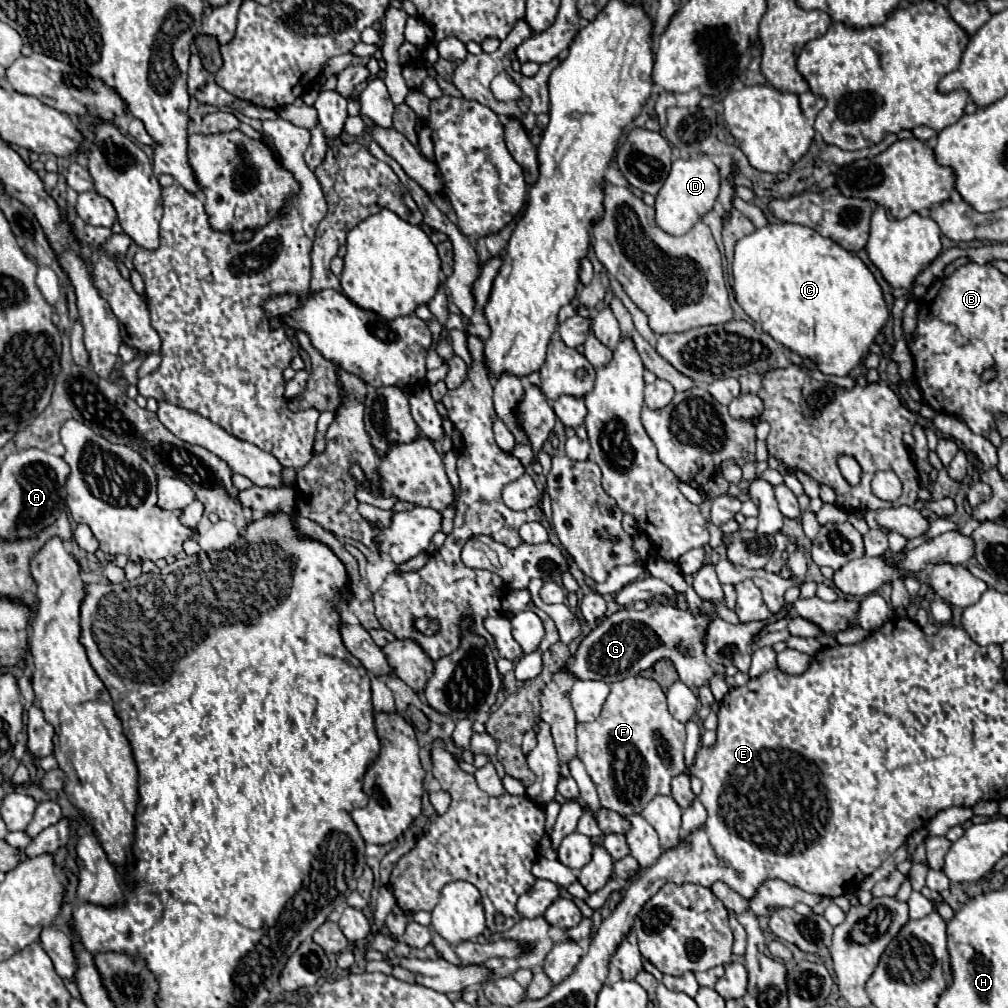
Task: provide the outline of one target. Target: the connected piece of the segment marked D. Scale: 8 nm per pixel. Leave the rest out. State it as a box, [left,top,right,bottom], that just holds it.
[656,156,720,236]

